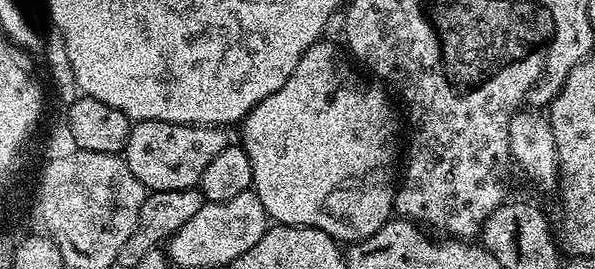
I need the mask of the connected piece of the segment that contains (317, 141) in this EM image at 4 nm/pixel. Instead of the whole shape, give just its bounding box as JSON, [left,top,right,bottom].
[241,41,401,245]

